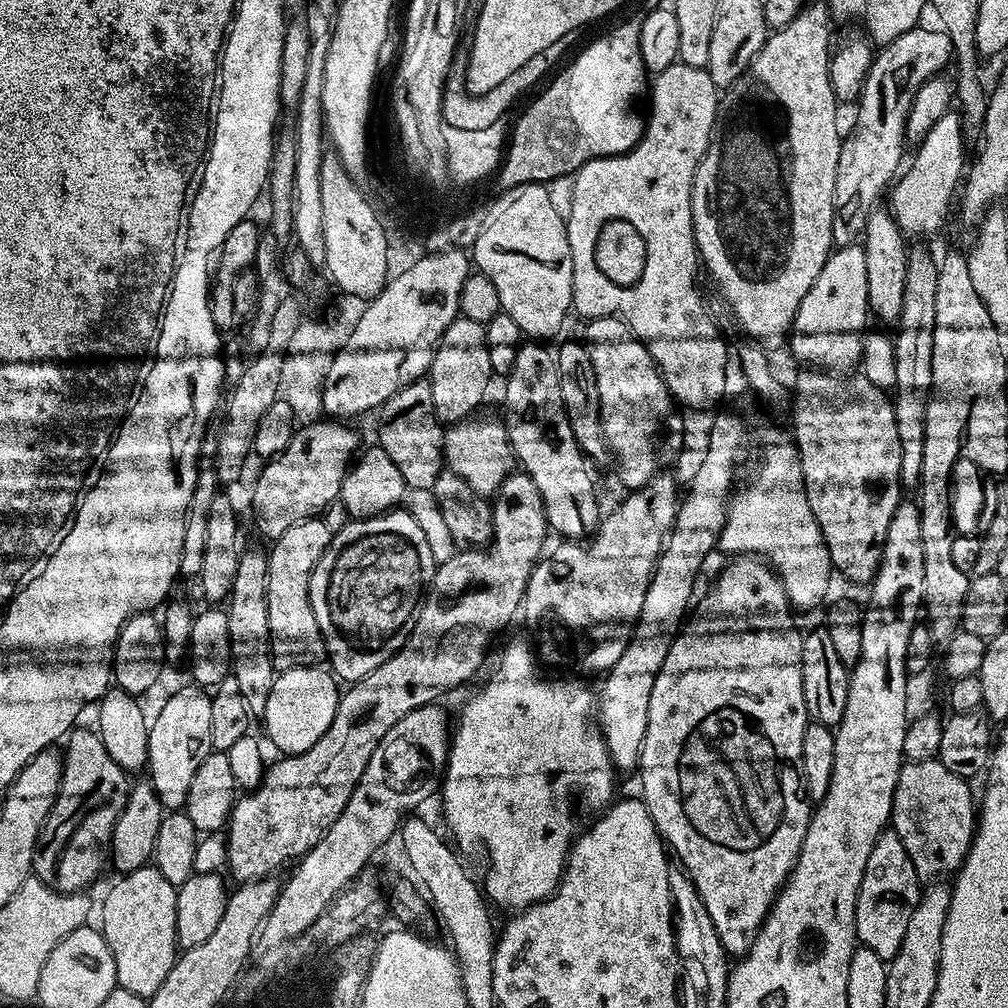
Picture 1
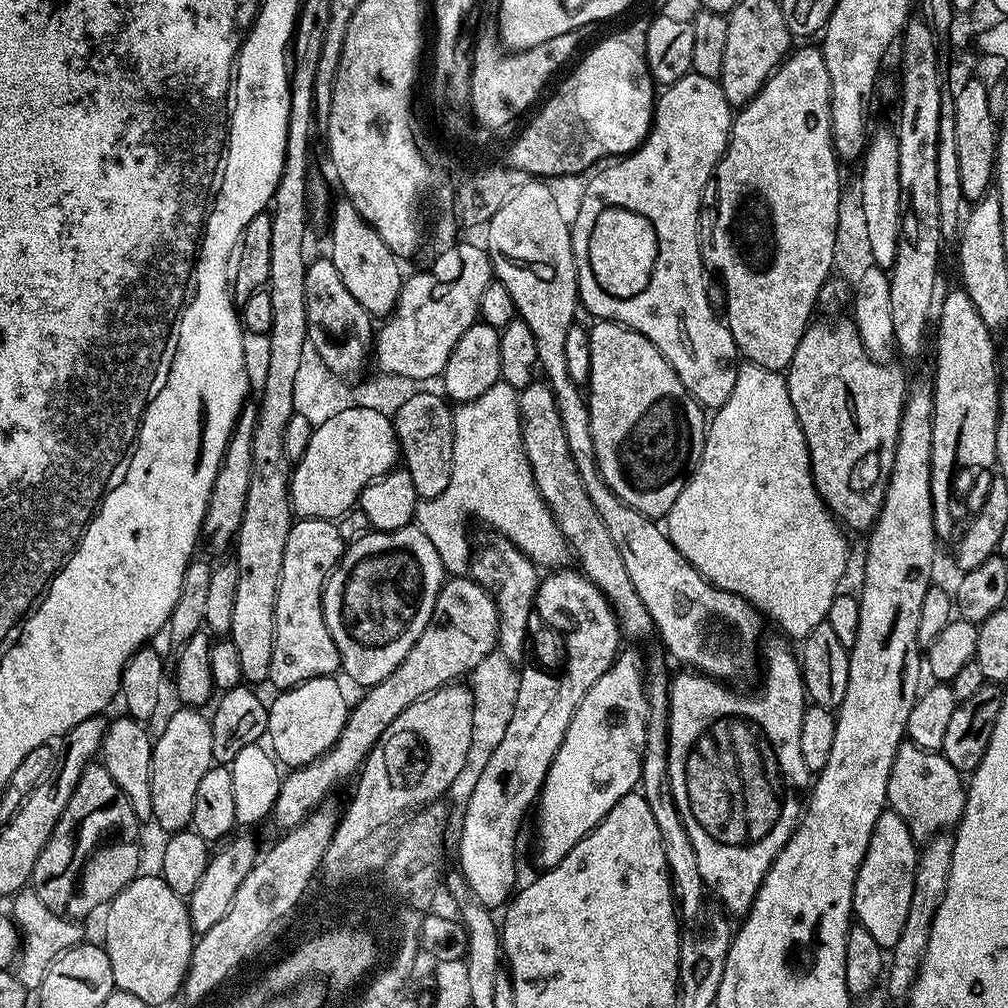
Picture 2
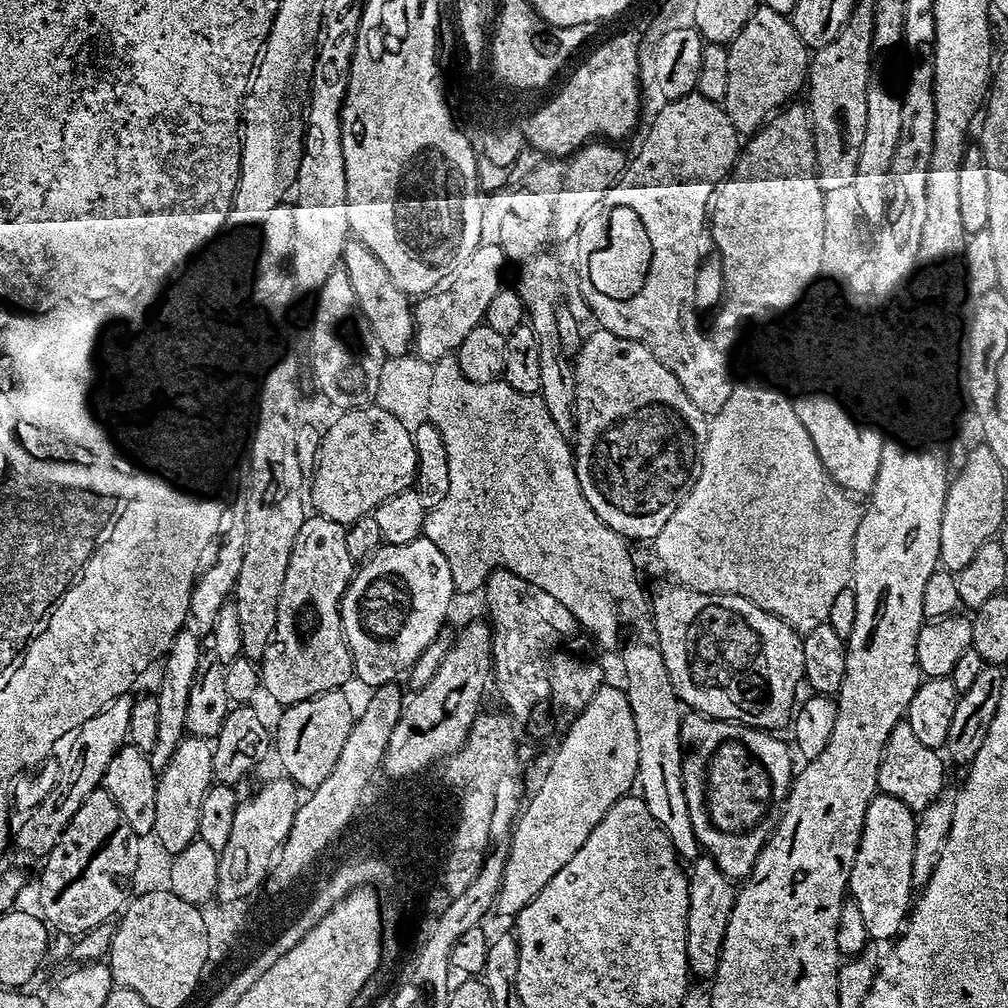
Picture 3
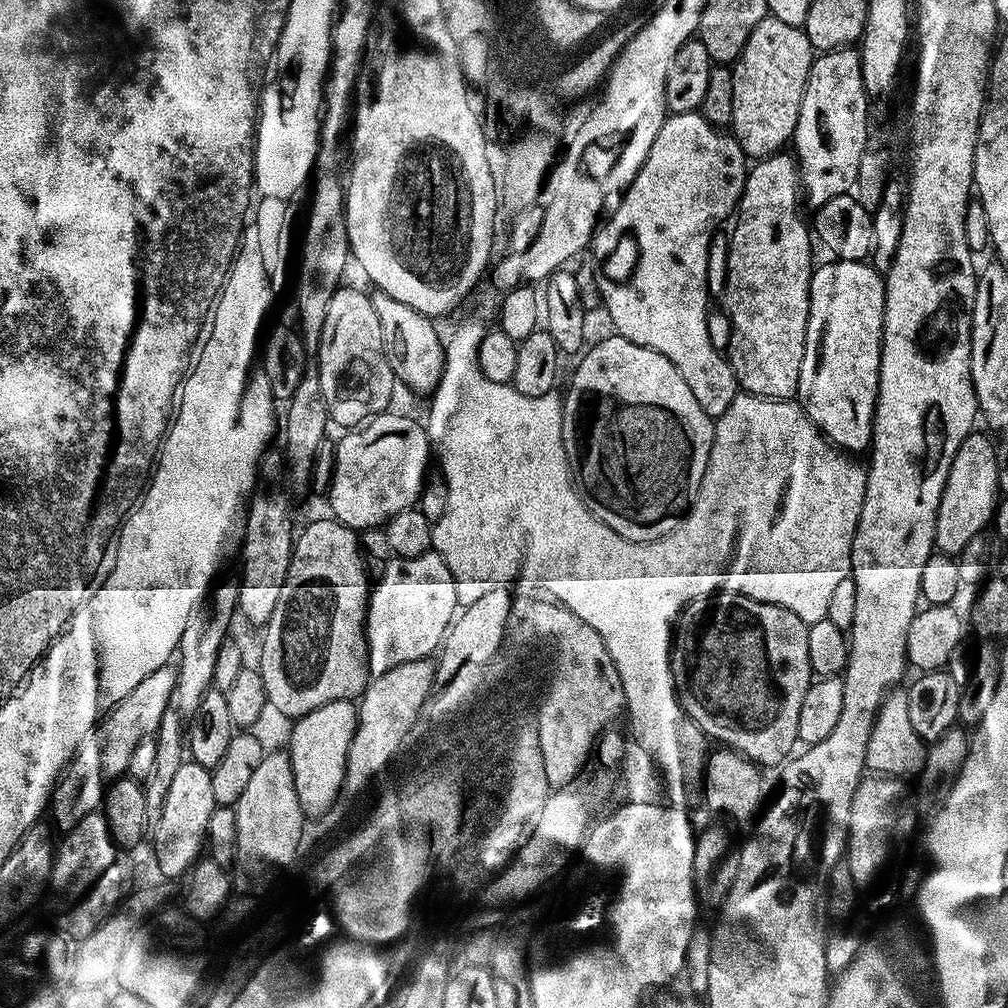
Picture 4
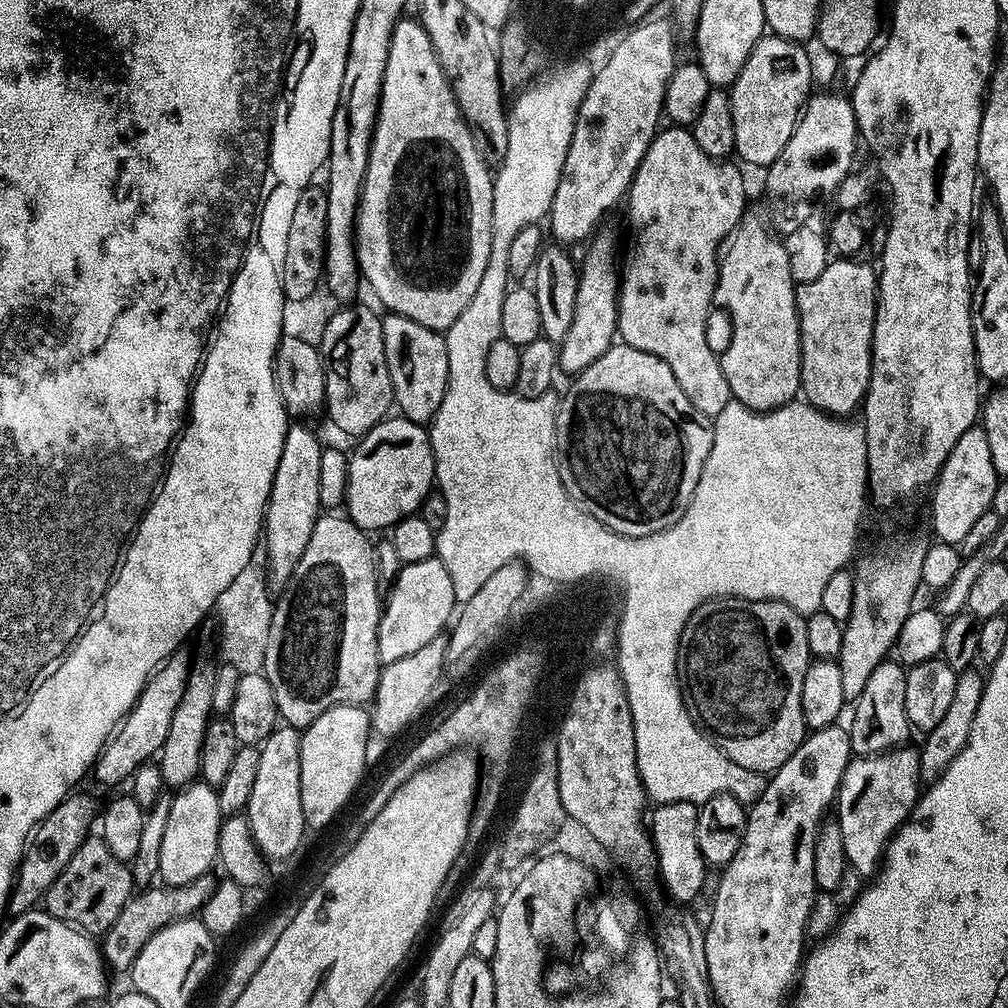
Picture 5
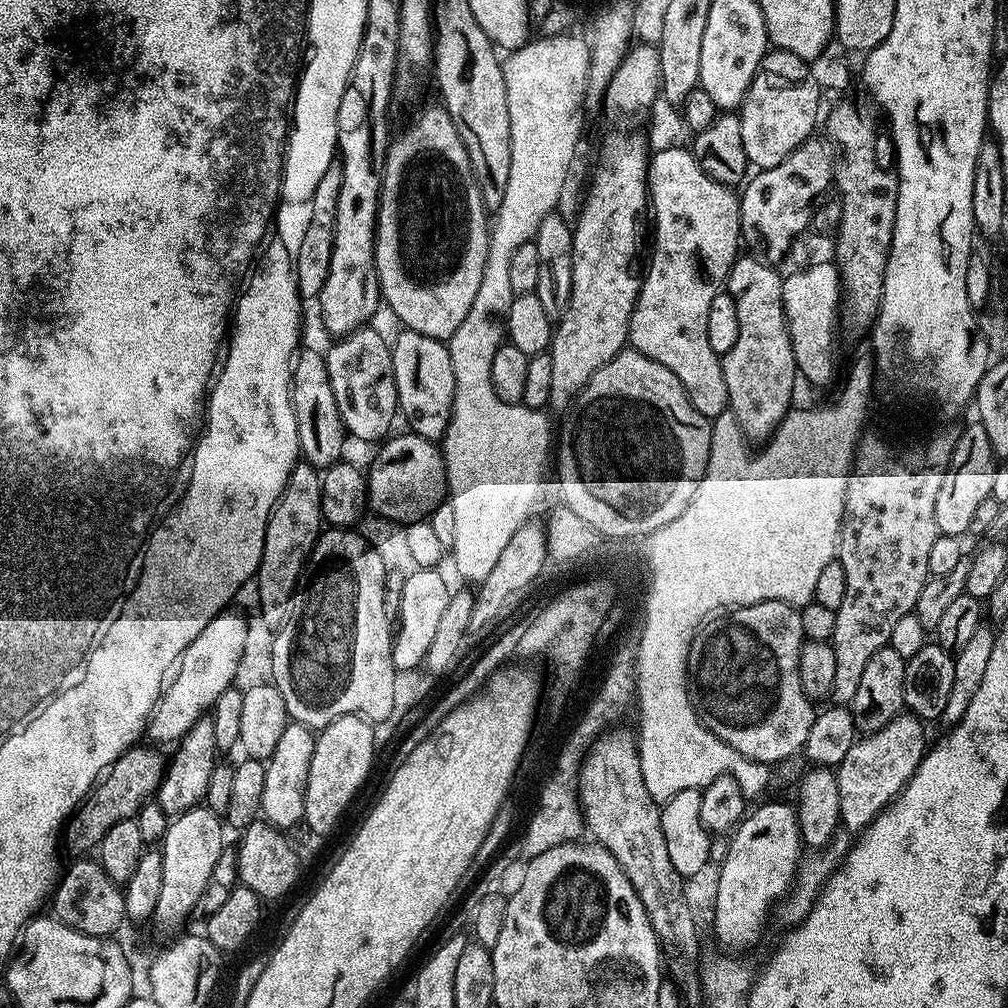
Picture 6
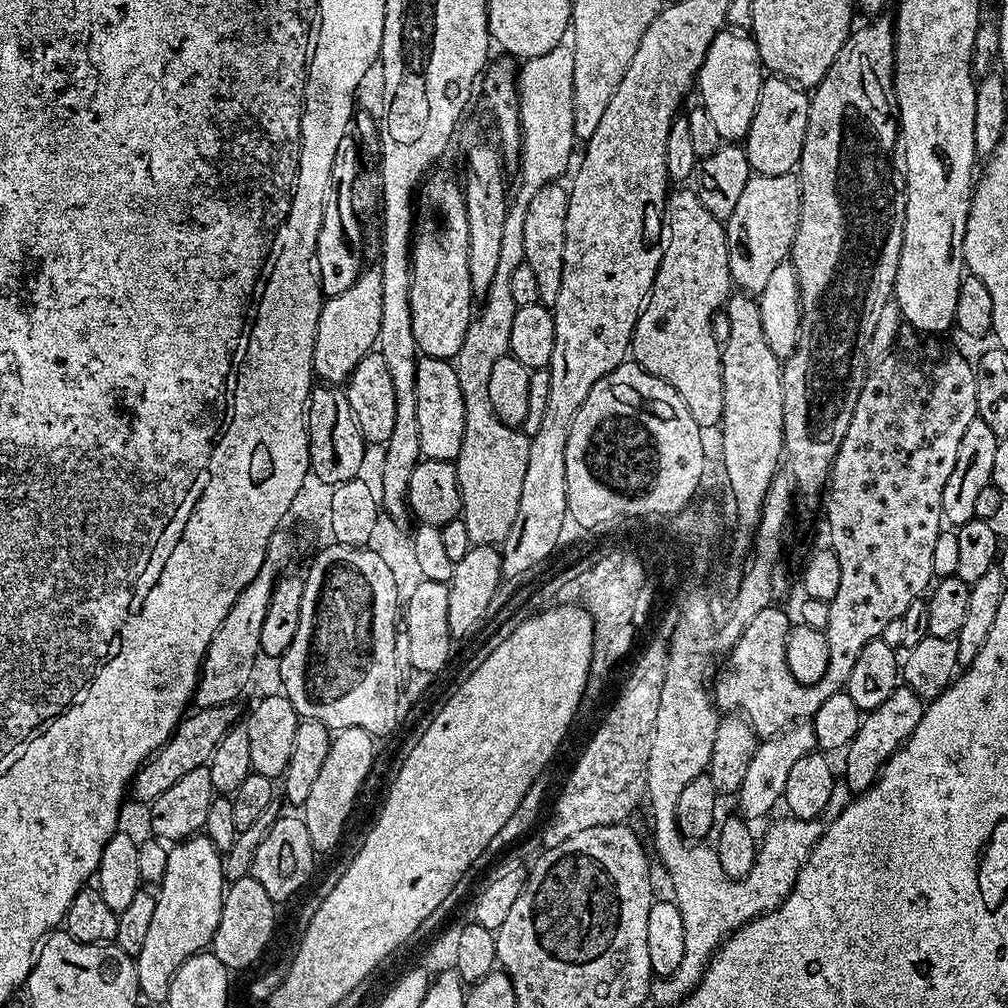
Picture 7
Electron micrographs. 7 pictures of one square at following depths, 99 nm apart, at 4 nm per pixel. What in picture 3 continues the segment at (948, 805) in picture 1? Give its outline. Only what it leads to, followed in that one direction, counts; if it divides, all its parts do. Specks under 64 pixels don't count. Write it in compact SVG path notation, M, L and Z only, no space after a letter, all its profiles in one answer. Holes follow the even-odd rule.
M898 723L894 730L890 730L890 738L886 738L886 746L882 754L882 762L878 766L877 789L885 796L898 798L907 808L915 813L920 813L946 786L944 780L945 757L935 748L926 746L914 734L909 724Z

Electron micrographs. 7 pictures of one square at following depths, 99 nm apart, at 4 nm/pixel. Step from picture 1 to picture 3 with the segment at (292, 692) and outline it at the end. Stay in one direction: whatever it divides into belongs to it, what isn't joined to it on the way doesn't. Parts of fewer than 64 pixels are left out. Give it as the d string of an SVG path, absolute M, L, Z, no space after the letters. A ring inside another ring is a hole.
M343 691L327 692L284 709L281 721L274 729L274 752L280 755L283 775L304 790L318 787L334 770L334 762L346 746L346 734L350 734L354 711L352 704L344 697Z

